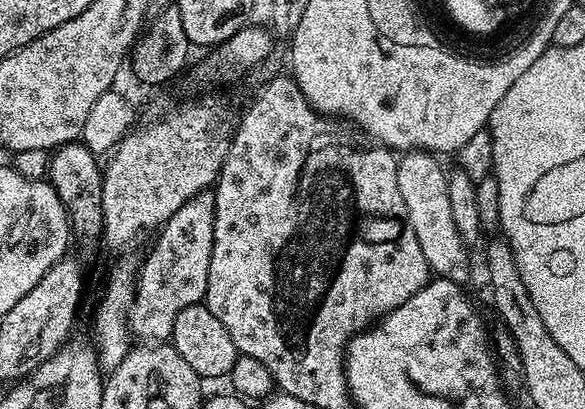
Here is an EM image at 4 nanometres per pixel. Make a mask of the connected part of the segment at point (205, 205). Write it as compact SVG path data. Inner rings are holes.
M211 190L200 191L159 228L155 236L156 244L149 249L148 256L142 259L136 276L136 296L130 309L128 330L135 338L136 335L140 338L137 340L171 340L178 313L203 300L214 249L215 216L215 194Z

